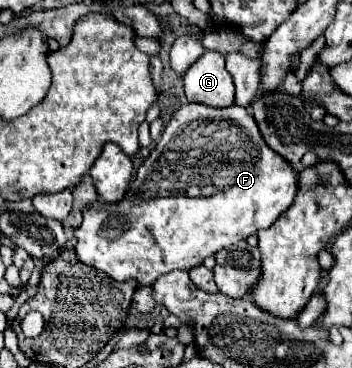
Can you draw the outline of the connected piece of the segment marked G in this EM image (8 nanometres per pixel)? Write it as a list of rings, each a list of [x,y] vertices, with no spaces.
[[[205,51],[201,59],[187,69],[183,85],[187,101],[191,103],[203,103],[209,107],[235,105],[233,79],[225,69],[225,57],[217,51]]]

